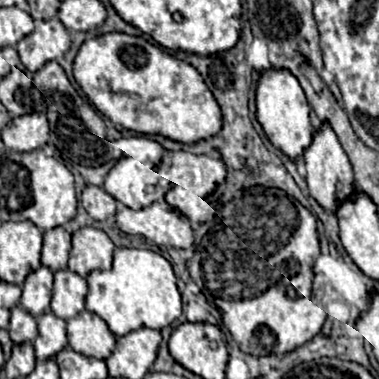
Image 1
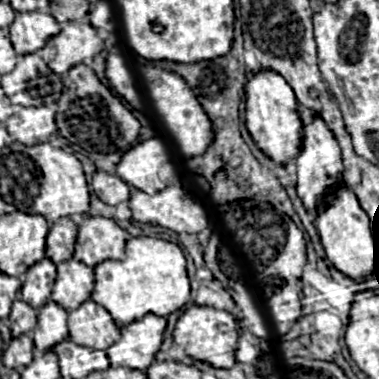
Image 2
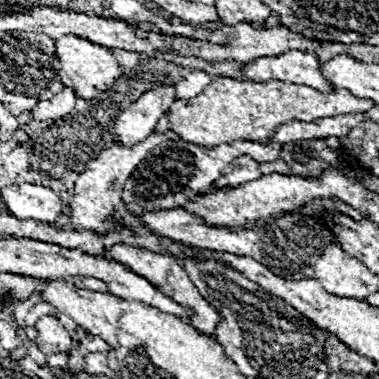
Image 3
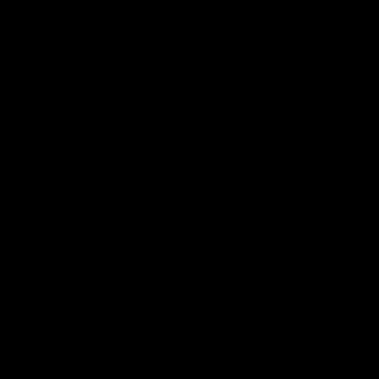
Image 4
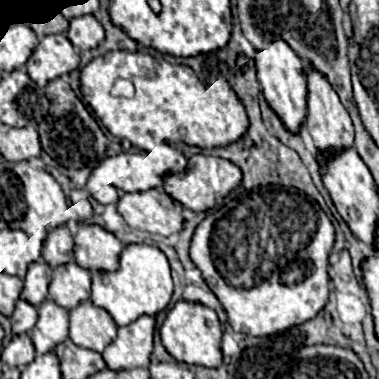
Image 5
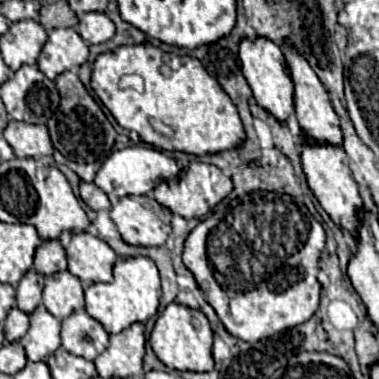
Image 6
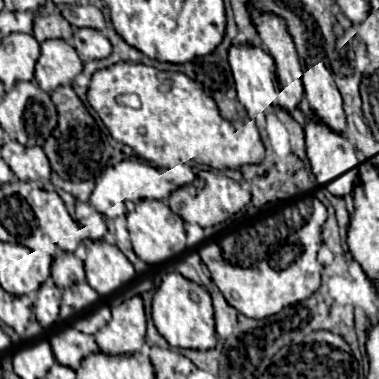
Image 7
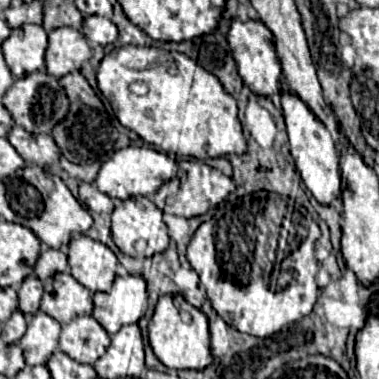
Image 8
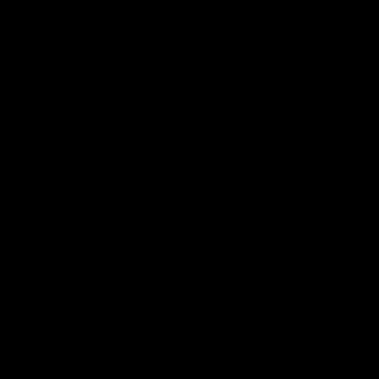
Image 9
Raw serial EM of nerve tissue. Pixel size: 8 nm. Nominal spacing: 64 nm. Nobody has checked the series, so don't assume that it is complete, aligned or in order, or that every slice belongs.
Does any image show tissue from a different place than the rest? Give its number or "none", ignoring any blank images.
3

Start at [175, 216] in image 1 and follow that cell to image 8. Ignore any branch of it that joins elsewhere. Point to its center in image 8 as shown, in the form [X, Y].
[138, 228]

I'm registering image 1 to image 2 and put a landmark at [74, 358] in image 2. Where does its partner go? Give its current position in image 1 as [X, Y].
[73, 369]

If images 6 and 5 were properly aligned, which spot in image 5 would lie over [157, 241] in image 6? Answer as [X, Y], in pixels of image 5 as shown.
[165, 235]

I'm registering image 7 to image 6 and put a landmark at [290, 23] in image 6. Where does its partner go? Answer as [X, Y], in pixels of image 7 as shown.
[285, 41]

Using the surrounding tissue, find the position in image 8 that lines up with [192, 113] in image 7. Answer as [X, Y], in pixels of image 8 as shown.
[196, 93]

